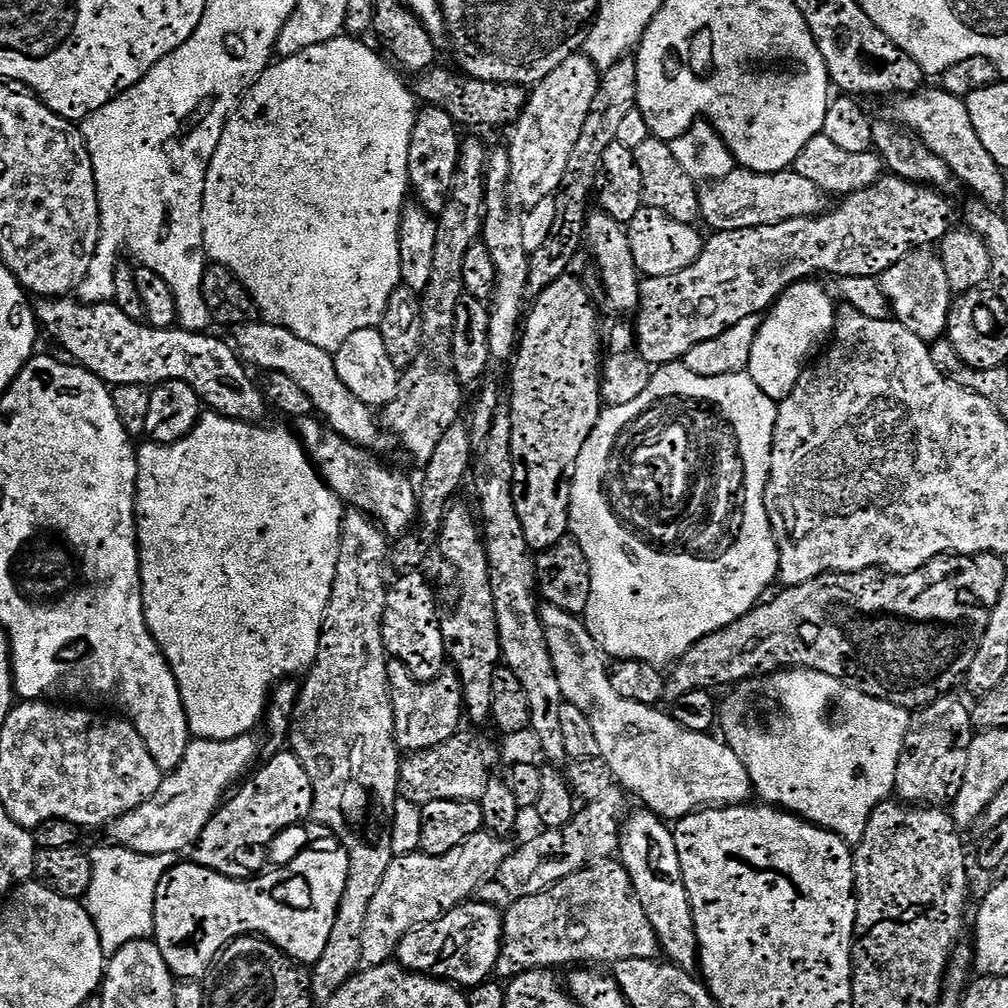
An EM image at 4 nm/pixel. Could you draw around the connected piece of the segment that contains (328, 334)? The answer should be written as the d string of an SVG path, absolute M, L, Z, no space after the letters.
M340 34L335 39L322 42L320 45L310 46L309 49L304 49L300 53L284 59L277 59L269 64L268 69L259 76L255 84L241 96L244 101L244 107L240 112L236 113L235 120L232 124L228 124L228 132L224 132L224 137L218 142L212 160L208 163L208 173L205 176L204 182L204 206L201 214L202 220L202 238L204 239L203 251L206 253L209 261L221 264L224 268L229 268L236 275L237 280L244 285L249 296L252 297L255 307L258 309L265 321L273 324L280 324L286 330L290 330L298 338L302 338L306 342L310 342L314 346L318 346L322 350L330 353L335 353L336 349L342 346L342 342L346 342L346 338L350 338L350 334L358 334L358 330L366 330L367 328L377 327L382 318L382 314L386 310L387 303L390 302L390 296L394 294L396 288L401 287L400 279L400 214L406 206L404 201L404 191L409 191L408 183L408 147L410 146L410 134L414 130L415 115L408 116L408 107L414 104L414 96L411 91L404 89L403 84L391 72L391 67L384 66L385 57L379 51L375 52L372 48L367 48L363 44L363 39L349 38L347 35Z

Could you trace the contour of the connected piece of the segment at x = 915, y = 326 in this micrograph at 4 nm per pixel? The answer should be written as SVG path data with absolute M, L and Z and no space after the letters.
M927 249L904 256L880 277L893 317L925 343L941 339L947 331L949 310L954 299L940 258Z

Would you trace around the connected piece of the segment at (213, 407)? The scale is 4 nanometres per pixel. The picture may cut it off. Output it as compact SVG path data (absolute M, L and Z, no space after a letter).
M44 298L35 305L36 323L69 352L71 359L105 384L153 388L166 381L184 381L213 413L240 421L244 417L247 367L235 349L206 332L152 328L122 314L114 302L81 304L75 298Z

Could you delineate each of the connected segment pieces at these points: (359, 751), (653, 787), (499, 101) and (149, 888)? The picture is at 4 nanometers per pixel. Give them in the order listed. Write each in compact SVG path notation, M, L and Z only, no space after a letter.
M348 510L343 513L342 523L339 529L339 548L336 573L334 574L332 589L328 605L325 608L324 621L320 628L320 645L316 651L316 658L312 661L307 669L306 675L303 677L302 683L299 685L299 696L296 697L295 708L291 716L290 727L290 751L298 758L298 762L304 767L306 774L310 780L312 787L312 810L310 813L311 819L317 820L320 824L325 824L334 835L340 836L339 843L348 851L348 881L346 881L346 890L342 894L342 902L338 906L338 914L334 922L334 930L330 934L330 938L326 942L326 950L322 954L322 958L318 958L318 962L310 972L310 995L313 1001L323 1002L332 997L347 980L350 979L357 971L356 958L360 949L360 934L363 928L363 920L366 916L366 910L370 906L370 900L374 896L374 892L378 889L379 882L382 881L382 876L386 872L388 864L394 858L390 851L389 841L386 839L386 829L390 824L390 810L392 810L397 802L397 782L399 780L401 757L398 755L398 749L394 738L395 734L395 714L393 712L393 700L390 695L389 673L390 660L384 650L384 640L380 634L380 622L384 617L384 607L386 606L386 598L388 597L388 588L386 580L380 577L383 570L386 570L386 551L389 549L389 541L386 539L385 533L367 515L356 510Z
M547 602L538 611L562 699L581 710L583 717L589 722L595 751L598 750L601 763L607 771L609 769L612 772L618 780L617 785L623 791L630 794L635 791L648 810L668 822L678 821L699 808L732 807L745 804L751 799L750 794L753 795L754 789L749 771L738 758L738 754L723 739L716 739L709 733L690 731L674 721L669 713L662 713L661 709L653 705L631 702L630 699L614 693L611 675L598 658L599 653L590 652L584 646L592 638L585 623L577 615Z
M455 71L452 72L446 73L445 76L417 75L415 77L416 88L414 87L415 99L421 105L437 108L450 114L450 118L460 126L489 124L492 128L500 128L503 124L511 125L523 111L526 92L521 85L469 80Z
M106 844L104 848L96 848L88 857L91 868L91 882L88 884L84 896L84 906L88 912L104 914L104 947L106 956L111 956L132 941L149 939L153 935L154 898L157 894L158 882L172 865L177 863L178 856L174 853L162 855L142 855L126 848Z

